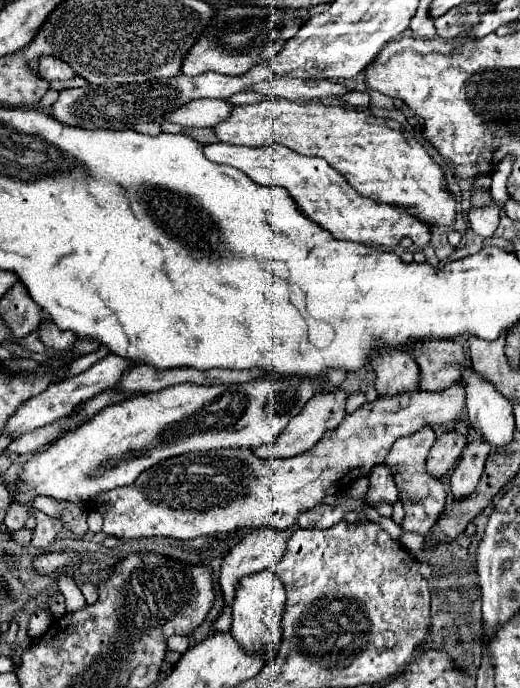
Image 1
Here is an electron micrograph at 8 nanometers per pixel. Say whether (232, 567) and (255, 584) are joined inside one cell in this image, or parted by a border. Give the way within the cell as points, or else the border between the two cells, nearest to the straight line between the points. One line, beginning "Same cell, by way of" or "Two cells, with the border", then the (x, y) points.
Two cells, with the border (230, 631), (232, 605), (239, 582), (251, 574), (258, 574), (261, 570), (271, 569)

